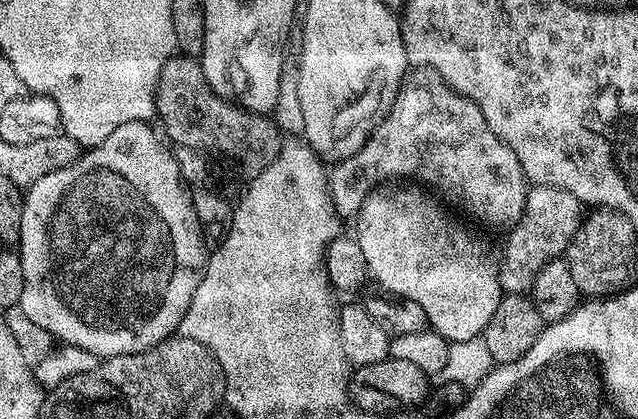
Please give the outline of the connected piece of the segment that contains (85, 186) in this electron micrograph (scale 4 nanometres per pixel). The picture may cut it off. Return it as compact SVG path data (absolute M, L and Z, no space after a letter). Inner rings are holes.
M136 121L118 126L106 142L87 149L79 160L62 170L54 170L54 174L46 174L46 178L38 178L23 193L21 234L18 251L22 258L22 274L26 274L26 286L22 290L20 304L23 305L27 318L35 325L42 326L57 341L65 345L81 347L99 358L121 356L122 354L138 354L142 350L150 350L150 346L158 346L167 336L179 329L182 318L192 301L194 290L198 290L198 282L204 277L204 265L208 263L209 253L204 247L204 235L200 233L198 214L194 214L192 192L184 183L178 170L175 155L164 149L165 141L156 137L156 132L149 123Z

